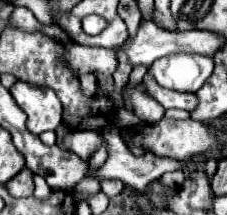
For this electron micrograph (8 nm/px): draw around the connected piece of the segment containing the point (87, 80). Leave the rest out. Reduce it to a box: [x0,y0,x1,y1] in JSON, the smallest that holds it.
[79,74,97,97]

